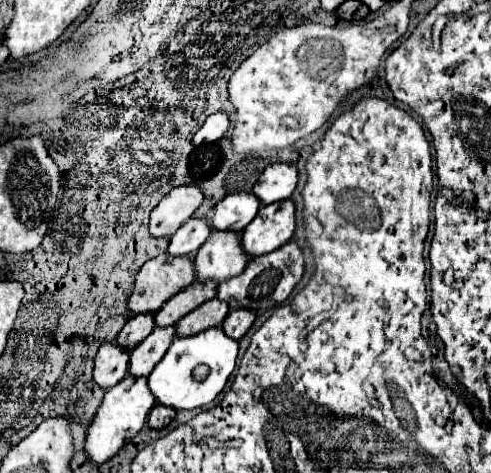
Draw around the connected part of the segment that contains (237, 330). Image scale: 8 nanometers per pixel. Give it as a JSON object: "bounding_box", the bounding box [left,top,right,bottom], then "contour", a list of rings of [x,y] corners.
{"bounding_box":[222,310,256,340],"contour":[[[232,310],[226,316],[222,328],[224,328],[226,336],[230,336],[234,340],[240,340],[250,330],[254,320],[256,320],[256,314],[252,310]]]}

